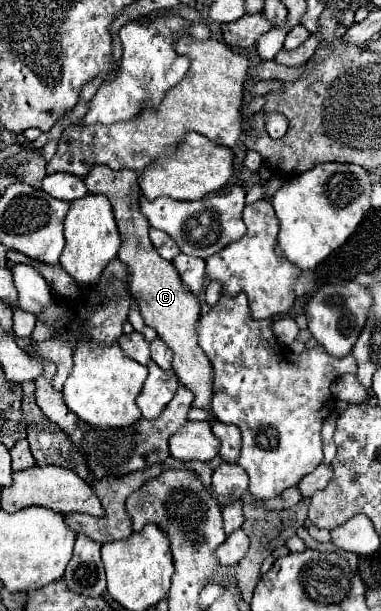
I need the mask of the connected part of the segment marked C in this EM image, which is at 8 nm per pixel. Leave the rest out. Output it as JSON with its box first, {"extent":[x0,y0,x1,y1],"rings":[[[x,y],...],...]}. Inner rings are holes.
{"extent":[85,165,217,425],"rings":[[[105,165],[93,167],[89,177],[85,177],[85,185],[89,193],[101,193],[107,195],[107,199],[113,205],[115,211],[115,221],[119,227],[121,235],[121,249],[119,249],[119,261],[123,261],[129,267],[129,293],[137,301],[141,309],[141,317],[145,325],[153,327],[157,335],[169,345],[173,351],[173,371],[177,373],[181,385],[185,385],[193,395],[193,407],[203,409],[209,413],[209,423],[213,425],[217,419],[211,411],[211,393],[213,393],[213,365],[205,357],[203,349],[199,347],[199,315],[201,315],[201,305],[199,299],[189,293],[189,289],[183,285],[177,269],[173,267],[171,261],[165,261],[157,249],[153,249],[153,243],[149,239],[149,221],[141,213],[141,189],[137,185],[139,173],[131,169],[123,171],[113,171]]]}

